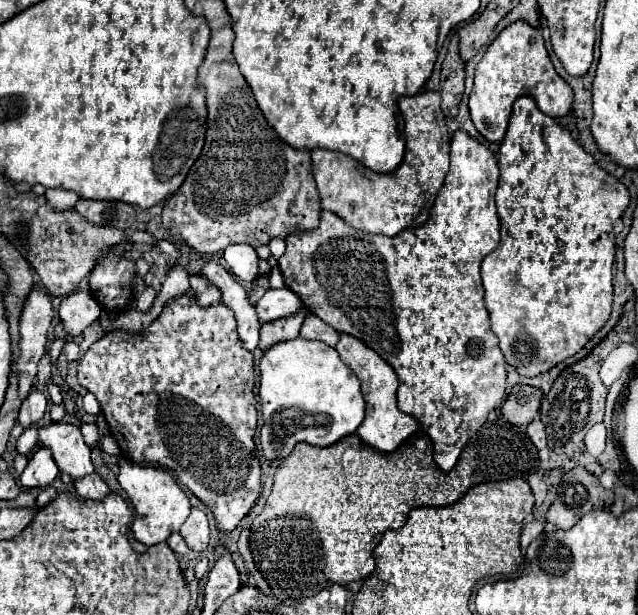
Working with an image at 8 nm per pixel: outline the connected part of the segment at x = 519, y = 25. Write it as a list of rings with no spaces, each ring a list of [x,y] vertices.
[[[519,20],[509,24],[487,48],[483,60],[475,70],[475,84],[469,96],[469,112],[475,128],[489,142],[501,142],[509,124],[513,102],[521,96],[531,96],[543,114],[551,118],[561,118],[571,110],[573,92],[569,84],[555,72],[545,40],[527,22]]]

